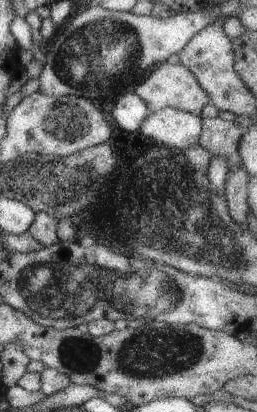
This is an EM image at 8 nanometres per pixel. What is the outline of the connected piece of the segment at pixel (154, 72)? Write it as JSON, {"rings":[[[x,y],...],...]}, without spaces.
{"rings":[[[165,61],[150,70],[138,84],[135,94],[145,101],[149,112],[157,112],[165,107],[177,108],[182,111],[200,114],[205,104],[210,102],[208,92],[200,85],[195,75],[185,66],[169,64]]]}

